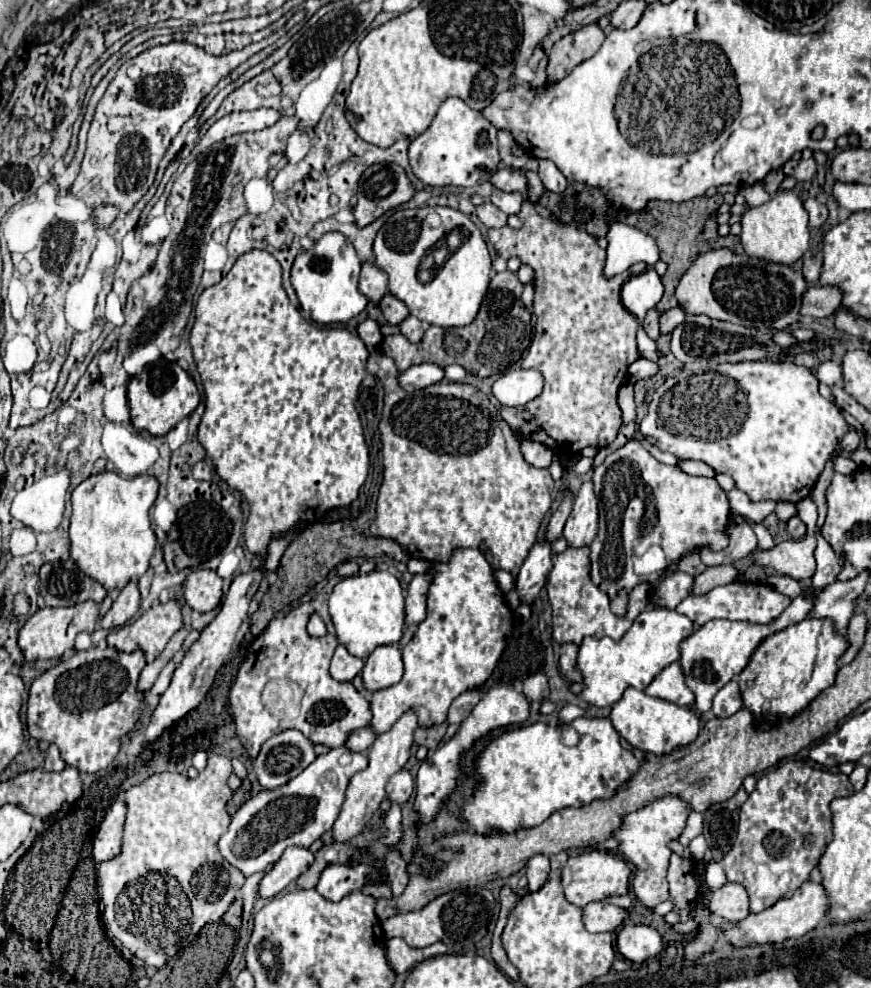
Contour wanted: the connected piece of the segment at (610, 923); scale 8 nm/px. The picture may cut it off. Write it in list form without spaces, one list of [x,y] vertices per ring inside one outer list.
[[[590,902],[582,908],[582,922],[588,932],[614,932],[626,916],[628,912],[624,908],[602,902]]]

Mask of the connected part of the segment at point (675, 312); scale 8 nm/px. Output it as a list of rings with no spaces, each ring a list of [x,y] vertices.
[[[676,306],[676,308],[666,310],[666,312],[662,314],[662,318],[660,318],[660,332],[662,332],[662,334],[672,332],[682,320],[684,320],[684,312],[682,312],[682,308]]]

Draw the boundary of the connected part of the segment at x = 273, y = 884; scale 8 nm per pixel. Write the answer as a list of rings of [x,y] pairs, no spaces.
[[[290,846],[282,854],[282,858],[274,864],[274,868],[262,878],[260,882],[260,896],[272,898],[274,894],[282,892],[290,882],[294,882],[308,866],[314,862],[314,854],[308,848]]]

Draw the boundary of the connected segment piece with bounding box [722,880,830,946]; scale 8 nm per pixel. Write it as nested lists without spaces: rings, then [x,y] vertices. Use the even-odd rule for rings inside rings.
[[[812,880],[804,882],[794,896],[778,900],[772,908],[758,912],[758,914],[750,914],[746,920],[726,928],[722,934],[726,936],[726,940],[734,946],[752,946],[752,944],[764,944],[764,942],[782,942],[786,938],[796,938],[796,936],[804,936],[806,932],[814,930],[816,926],[820,926],[826,916],[828,916],[828,906],[830,906],[830,898],[826,896],[826,890],[822,888],[822,884],[816,884]]]

